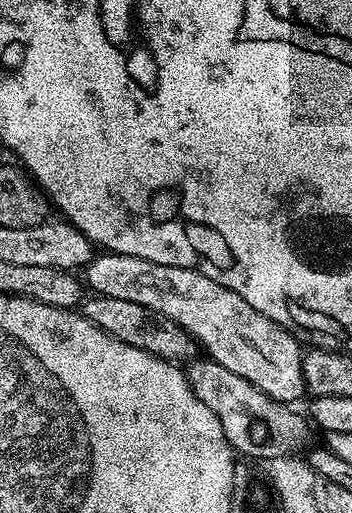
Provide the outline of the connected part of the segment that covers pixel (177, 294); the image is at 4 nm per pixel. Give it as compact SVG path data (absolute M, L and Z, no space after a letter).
M105 251L94 256L93 260L84 266L83 281L94 294L139 303L179 323L179 327L183 327L183 331L192 335L193 340L204 350L210 360L221 364L240 378L247 379L247 383L253 384L255 388L265 392L273 400L297 403L293 401L299 400L303 395L306 396L307 390L301 370L302 342L279 323L267 319L267 315L255 311L255 307L251 307L251 303L244 301L240 295L235 295L235 291L215 283L215 279L207 279L207 275L187 267L167 267L163 263L151 263L135 255L119 255Z

